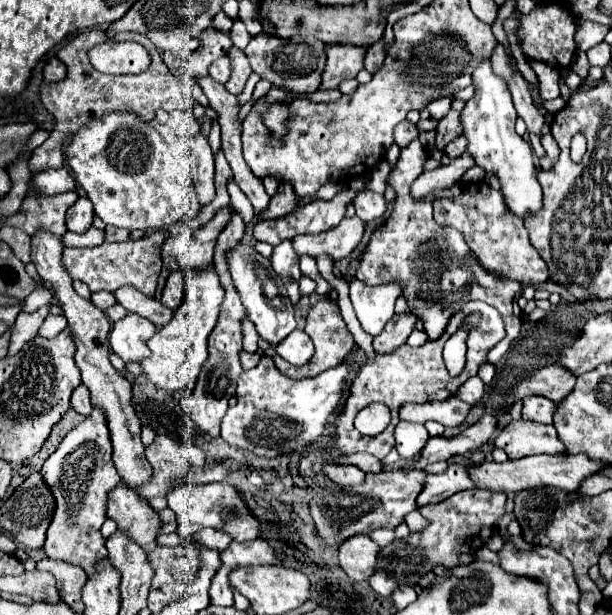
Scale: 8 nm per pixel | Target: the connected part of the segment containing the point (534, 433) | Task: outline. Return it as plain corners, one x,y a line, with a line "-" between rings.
523,419
511,421
499,433
495,447
503,449
509,459
521,459
521,457
539,455
539,453
559,455
565,451
565,445
559,441
553,425
529,423

